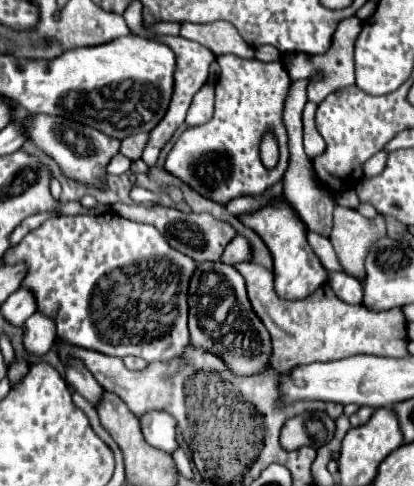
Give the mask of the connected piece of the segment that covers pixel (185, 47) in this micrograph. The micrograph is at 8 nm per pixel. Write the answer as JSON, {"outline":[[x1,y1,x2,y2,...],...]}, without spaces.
{"outline":[[156,36,156,40,162,42,162,44,166,44,166,46,170,46,174,50,174,54,176,54,176,70,174,70,174,94,172,94,170,106,168,106,168,112,160,120,160,124,150,132,150,138,148,138,146,148,142,152,142,160,148,166,156,166,160,150,172,138,172,134,176,132,176,128,186,120,186,112,188,112,188,108,192,104,192,98,202,88,202,84,208,80,208,68,214,62,214,54,208,48,200,46,198,42,190,42,186,38,174,38,174,36]]}

